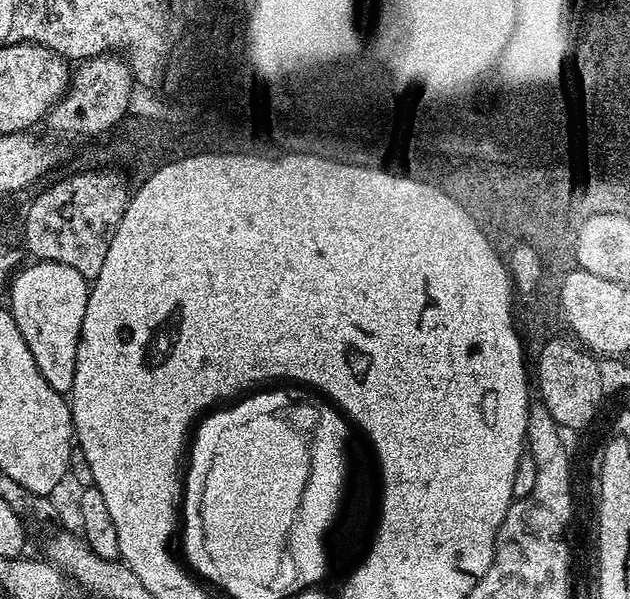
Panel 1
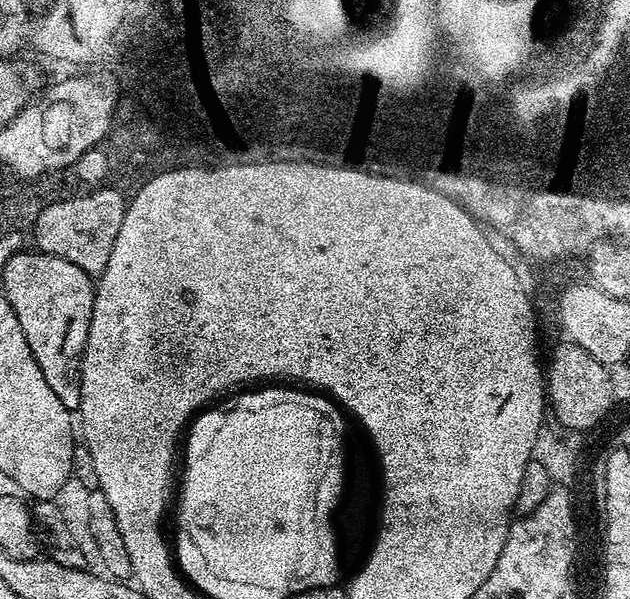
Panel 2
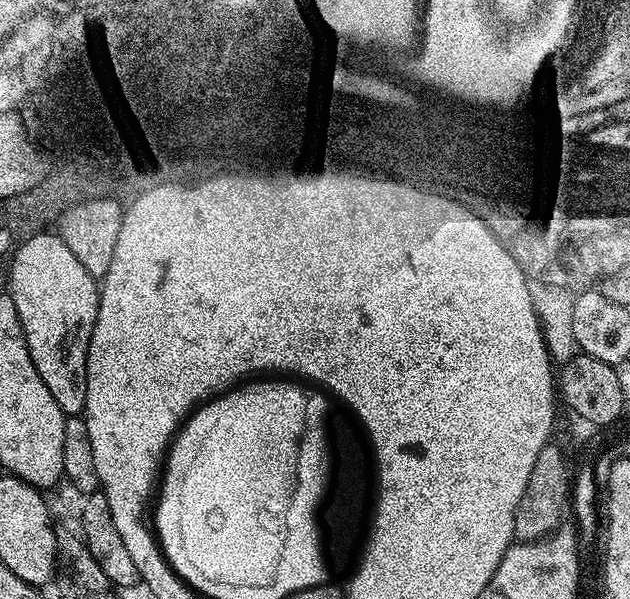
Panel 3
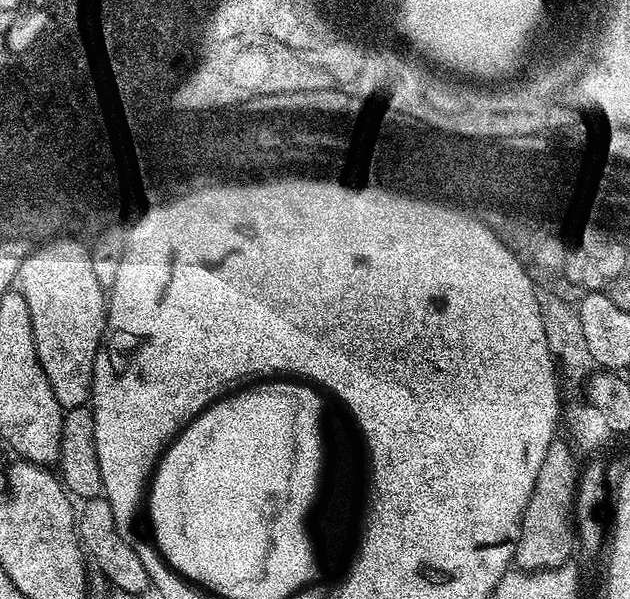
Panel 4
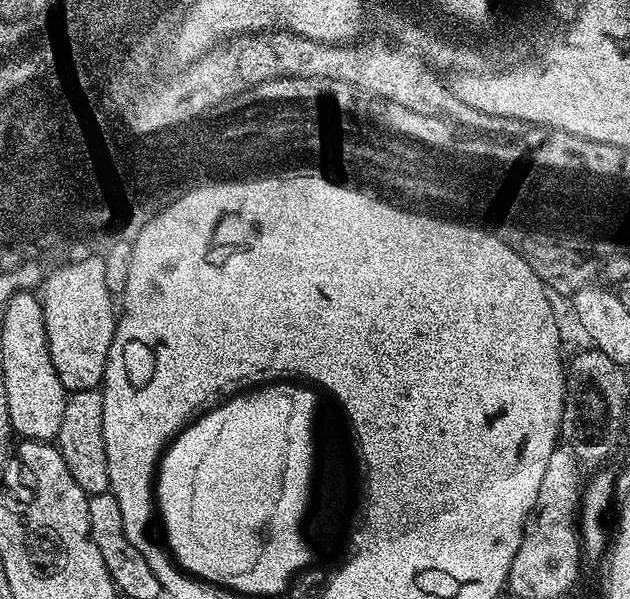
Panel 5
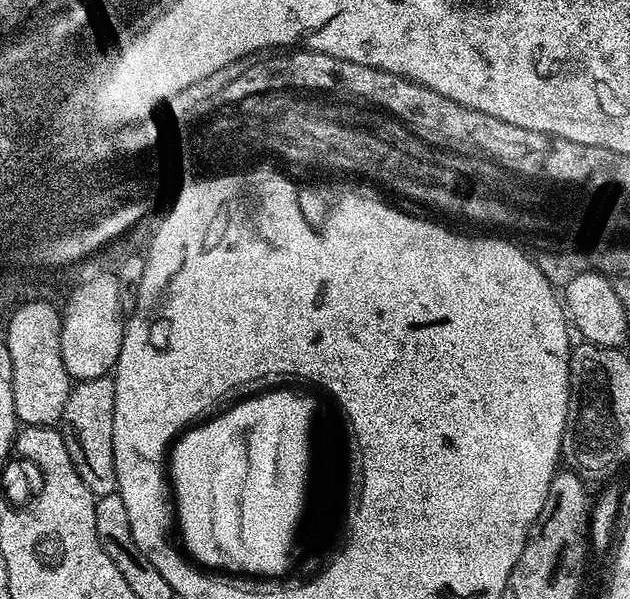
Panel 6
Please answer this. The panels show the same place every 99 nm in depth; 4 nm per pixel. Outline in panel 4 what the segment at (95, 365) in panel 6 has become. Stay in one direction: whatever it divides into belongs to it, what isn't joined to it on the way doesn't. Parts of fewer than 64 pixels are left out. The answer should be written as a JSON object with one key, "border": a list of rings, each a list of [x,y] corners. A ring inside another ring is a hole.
{"border":[[[57,238],[41,244],[21,262],[18,273],[18,291],[26,298],[26,306],[30,306],[30,326],[34,326],[34,346],[38,350],[38,362],[50,382],[50,390],[54,390],[54,398],[58,398],[60,407],[65,410],[83,408],[91,401],[94,362],[100,349],[100,341],[104,339],[104,322],[106,319],[106,289],[102,287],[94,274],[94,262],[92,261],[92,253],[89,245],[84,245],[78,239],[80,238]]]}

